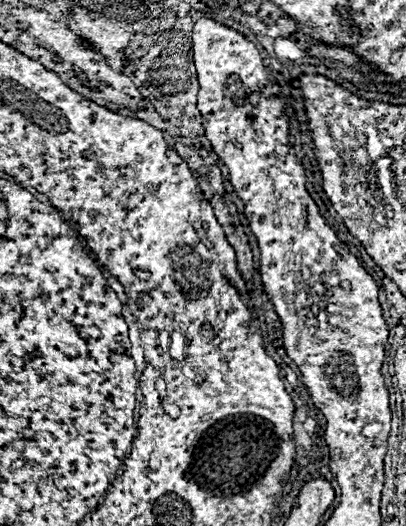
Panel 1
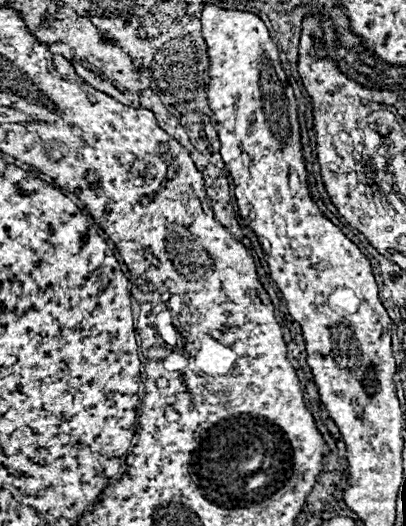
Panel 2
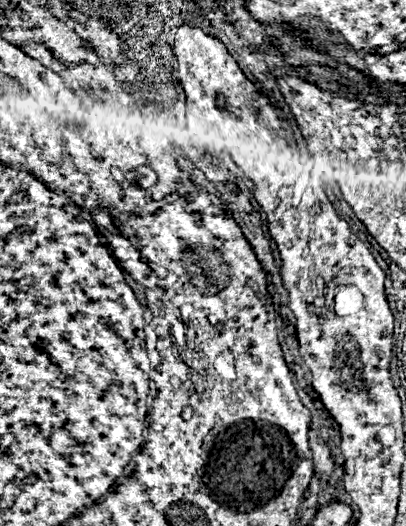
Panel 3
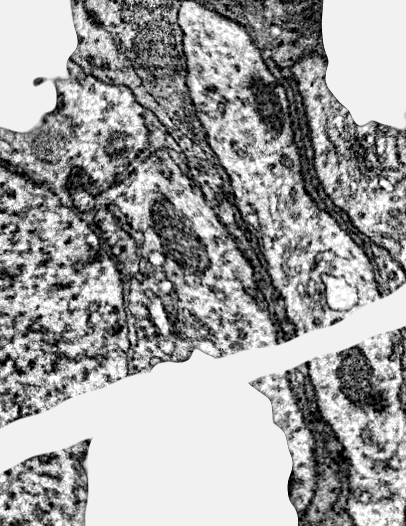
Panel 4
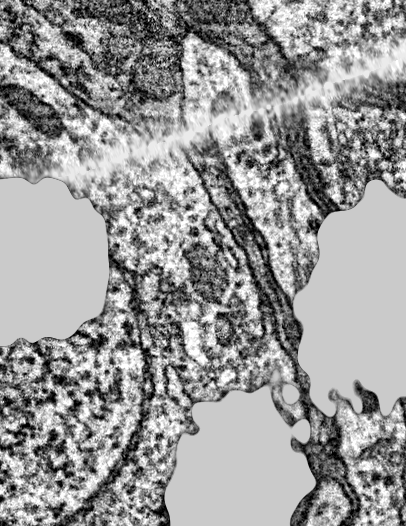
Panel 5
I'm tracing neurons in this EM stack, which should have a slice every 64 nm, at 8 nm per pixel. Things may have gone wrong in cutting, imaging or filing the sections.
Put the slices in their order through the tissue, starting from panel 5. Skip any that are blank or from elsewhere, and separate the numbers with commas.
5, 1, 3, 4, 2

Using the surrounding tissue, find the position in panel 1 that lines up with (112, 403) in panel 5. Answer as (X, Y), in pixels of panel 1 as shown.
(106, 412)

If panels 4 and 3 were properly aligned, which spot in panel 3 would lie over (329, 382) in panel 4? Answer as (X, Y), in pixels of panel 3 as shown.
(323, 362)

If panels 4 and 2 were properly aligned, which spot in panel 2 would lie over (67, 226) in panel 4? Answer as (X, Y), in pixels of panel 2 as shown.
(85, 240)

